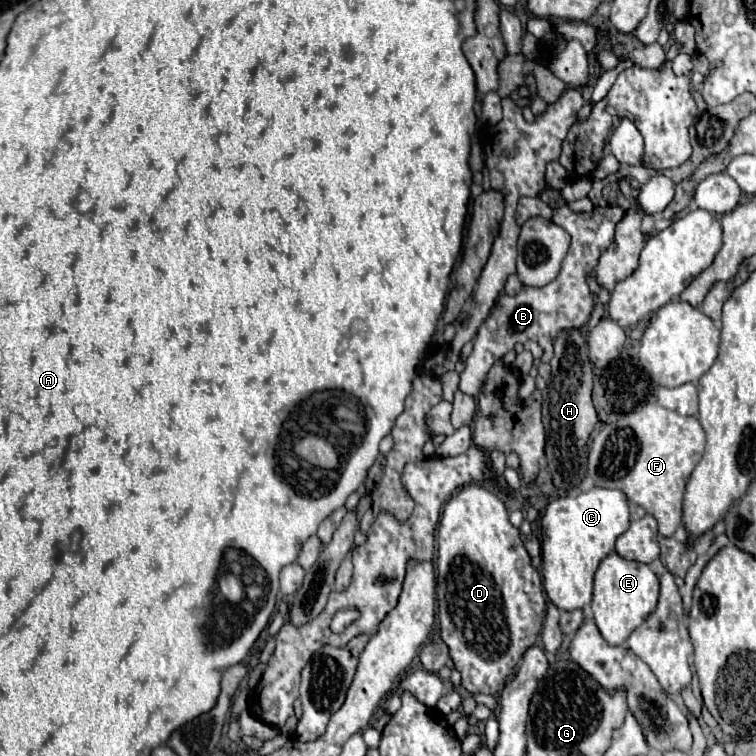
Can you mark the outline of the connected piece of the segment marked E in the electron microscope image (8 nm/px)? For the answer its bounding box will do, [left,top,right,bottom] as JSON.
[592,552,658,646]

